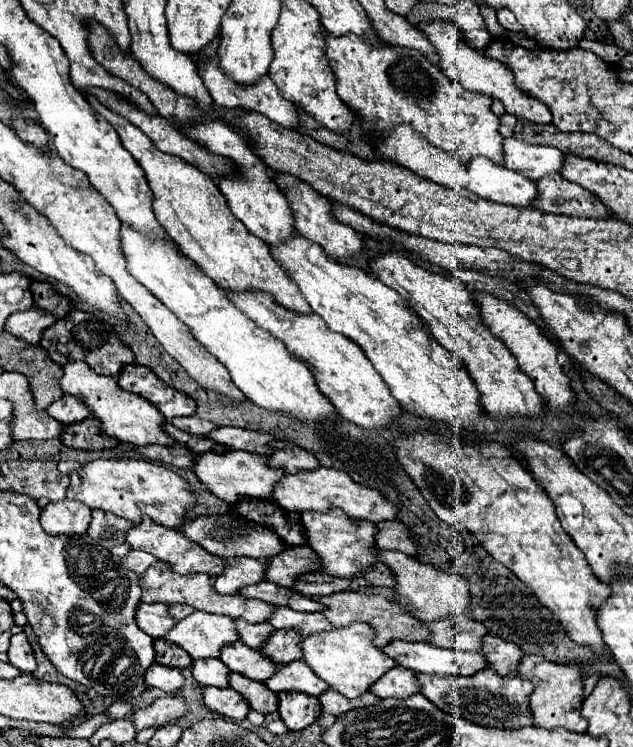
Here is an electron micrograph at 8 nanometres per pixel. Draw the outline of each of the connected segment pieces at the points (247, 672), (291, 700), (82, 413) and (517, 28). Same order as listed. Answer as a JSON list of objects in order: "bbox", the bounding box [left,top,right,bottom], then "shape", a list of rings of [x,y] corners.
[{"bbox":[221,641,277,681],"shape":[[[237,641],[233,645],[223,647],[221,651],[221,661],[235,673],[241,673],[249,679],[255,681],[267,681],[269,677],[275,675],[277,663],[271,661],[267,655],[261,651],[249,649],[245,643]]]},{"bbox":[279,691,321,731],"shape":[[[289,691],[279,693],[279,713],[291,731],[301,731],[321,715],[319,699],[313,695]]]},{"bbox":[47,395,91,425],"shape":[[[63,395],[59,401],[55,401],[47,413],[57,419],[57,421],[63,421],[65,425],[69,423],[77,423],[77,421],[83,421],[87,419],[91,413],[89,409],[83,405],[83,401],[79,401],[77,397],[71,397],[71,395]]]},{"bbox":[497,9,523,33],"shape":[[[509,9],[497,11],[497,19],[499,19],[499,23],[501,23],[507,31],[513,31],[513,33],[521,33],[521,31],[523,31],[523,27],[517,23],[515,15],[513,15]]]}]

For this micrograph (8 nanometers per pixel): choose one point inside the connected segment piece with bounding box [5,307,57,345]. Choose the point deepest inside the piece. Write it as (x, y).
(29, 325)

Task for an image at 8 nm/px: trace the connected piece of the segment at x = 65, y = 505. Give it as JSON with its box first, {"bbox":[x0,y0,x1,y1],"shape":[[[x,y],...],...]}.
{"bbox":[41,499,91,535],"shape":[[[63,499],[49,503],[41,511],[41,525],[49,535],[75,535],[85,533],[91,521],[91,509],[81,501]]]}

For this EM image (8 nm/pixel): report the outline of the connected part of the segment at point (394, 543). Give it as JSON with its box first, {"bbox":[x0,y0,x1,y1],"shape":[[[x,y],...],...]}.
{"bbox":[377,521,415,555],"shape":[[[383,521],[377,523],[377,547],[393,549],[407,555],[415,555],[415,541],[411,541],[411,533],[407,533],[407,525],[399,521]]]}

